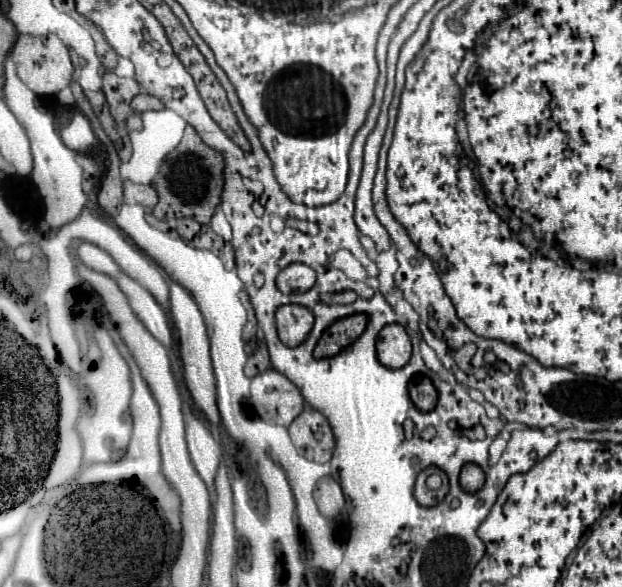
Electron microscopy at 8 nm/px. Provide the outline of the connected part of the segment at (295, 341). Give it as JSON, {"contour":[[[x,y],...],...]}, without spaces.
{"contour":[[[286,304],[276,310],[278,336],[290,348],[296,348],[306,340],[306,336],[312,330],[312,324],[314,324],[314,316],[304,306]]]}

